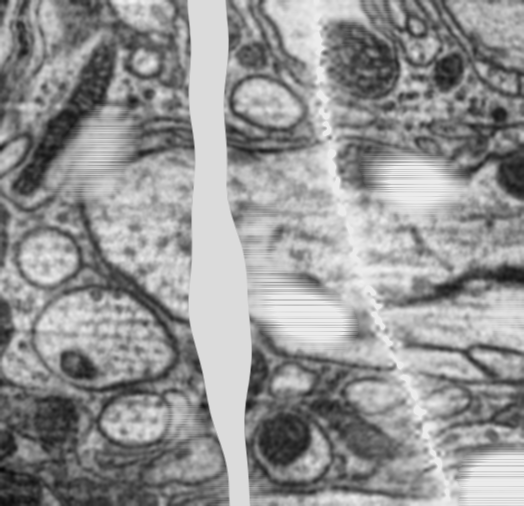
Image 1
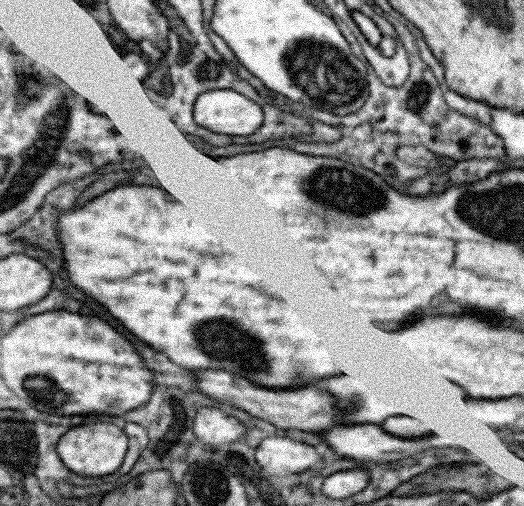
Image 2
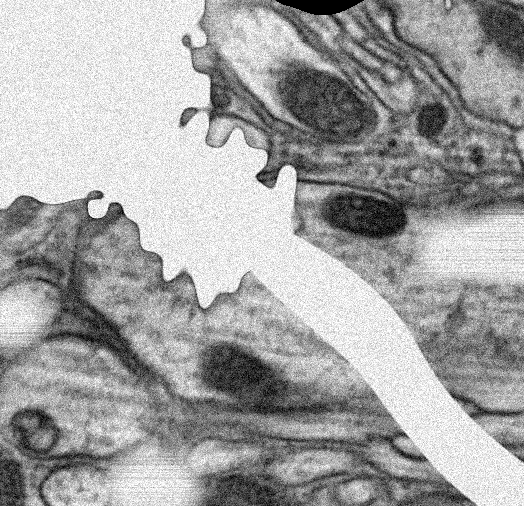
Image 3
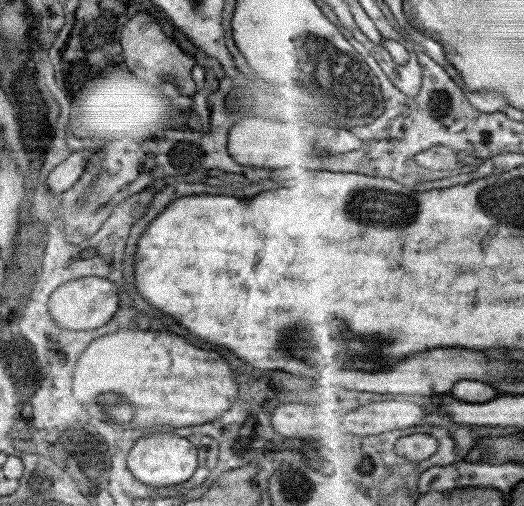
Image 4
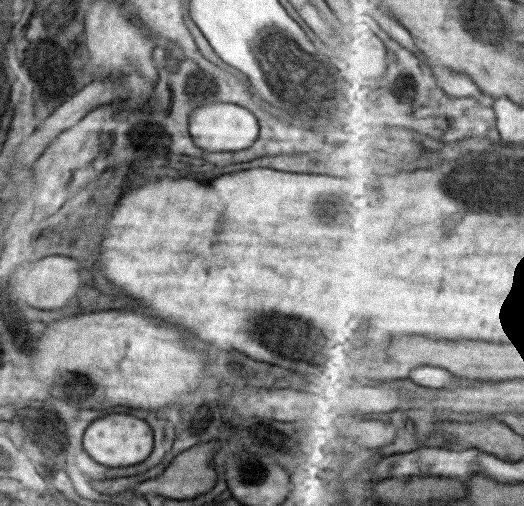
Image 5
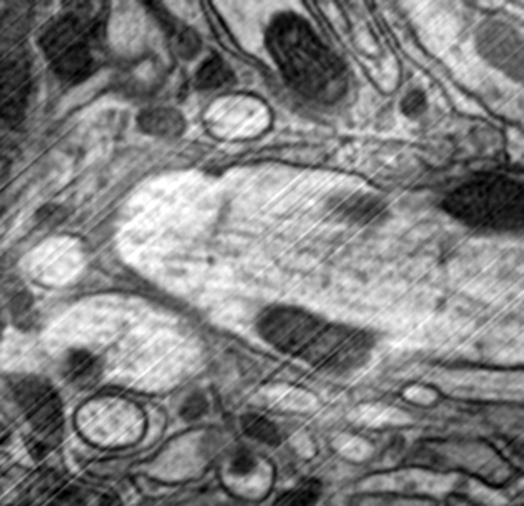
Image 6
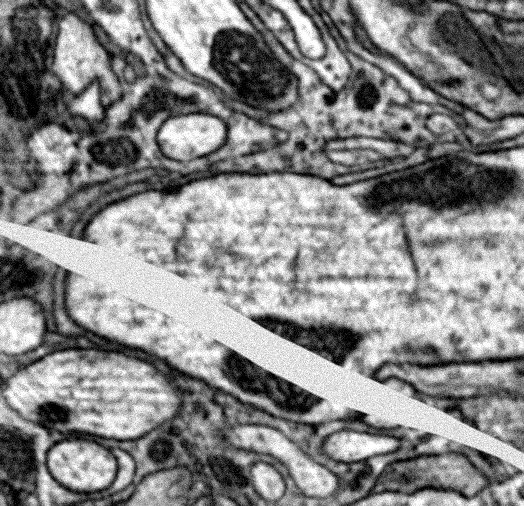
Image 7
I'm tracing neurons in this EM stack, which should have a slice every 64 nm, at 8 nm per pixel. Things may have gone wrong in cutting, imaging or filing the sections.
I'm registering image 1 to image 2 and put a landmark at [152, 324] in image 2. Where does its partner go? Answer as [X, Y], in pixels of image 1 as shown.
[179, 292]

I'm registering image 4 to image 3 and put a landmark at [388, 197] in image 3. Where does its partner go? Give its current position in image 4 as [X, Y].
[401, 186]

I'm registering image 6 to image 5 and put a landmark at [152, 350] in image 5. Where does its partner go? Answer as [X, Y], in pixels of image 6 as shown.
[150, 333]

